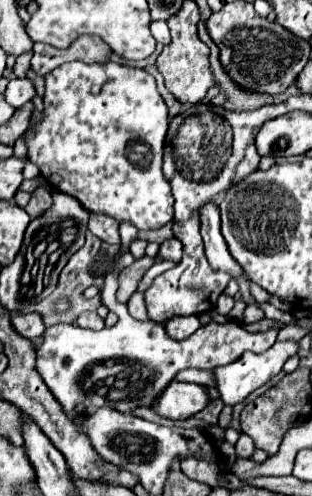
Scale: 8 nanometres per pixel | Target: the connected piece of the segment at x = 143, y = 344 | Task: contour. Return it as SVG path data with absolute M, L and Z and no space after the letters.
M108 273L102 287L106 307L118 315L118 323L114 327L92 331L74 323L56 323L46 327L46 331L40 335L42 343L36 347L36 371L66 413L80 403L84 403L88 409L110 405L122 413L130 413L140 405L150 407L152 399L174 379L178 371L190 367L214 369L218 365L228 365L244 351L264 353L276 341L278 329L248 333L236 326L232 332L216 333L215 322L201 326L184 341L176 341L166 335L164 325L154 321L134 321L134 317L130 317L126 305L114 299L118 277L120 275L116 273Z

